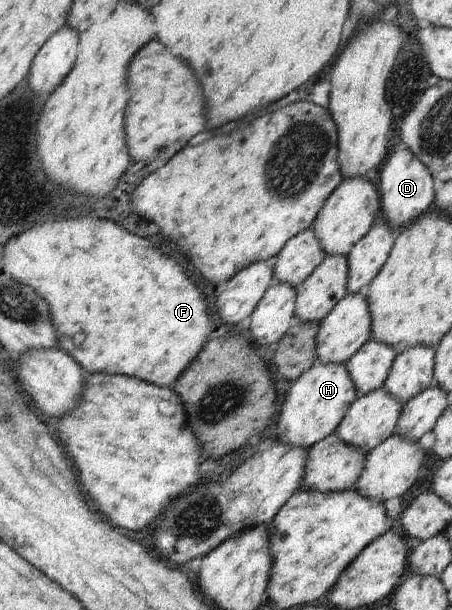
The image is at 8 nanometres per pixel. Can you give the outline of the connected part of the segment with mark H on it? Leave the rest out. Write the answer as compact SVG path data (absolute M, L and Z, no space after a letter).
M317 363L291 382L278 418L277 440L285 445L309 448L335 433L338 424L356 401L356 386L342 364Z

